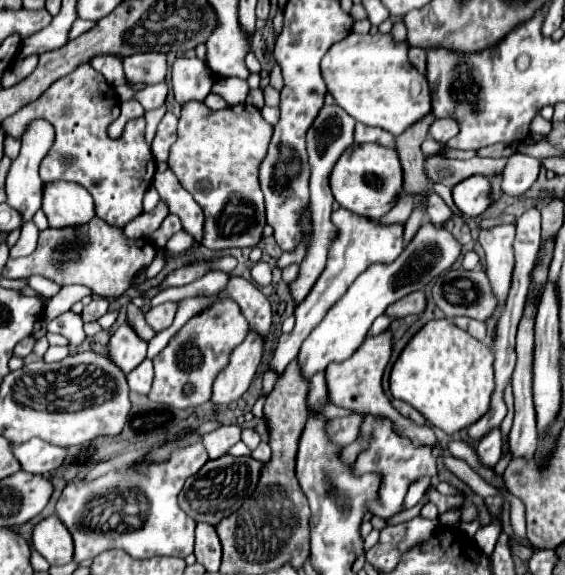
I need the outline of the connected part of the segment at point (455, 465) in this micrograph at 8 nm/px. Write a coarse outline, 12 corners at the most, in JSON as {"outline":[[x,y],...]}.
{"outline":[[445,457],[445,467],[475,493],[489,497],[497,487],[487,485],[465,461]]}

